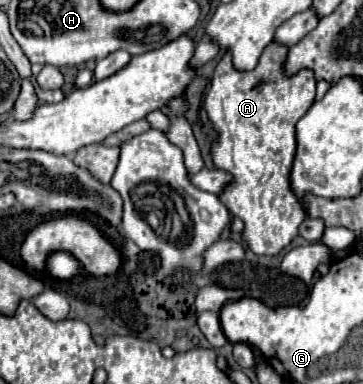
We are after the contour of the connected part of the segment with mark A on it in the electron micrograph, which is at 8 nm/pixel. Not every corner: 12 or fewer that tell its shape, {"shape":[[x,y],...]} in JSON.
{"shape":[[271,41],[253,71],[229,51],[203,101],[219,131],[219,199],[257,255],[297,237],[295,125],[311,69]]}

